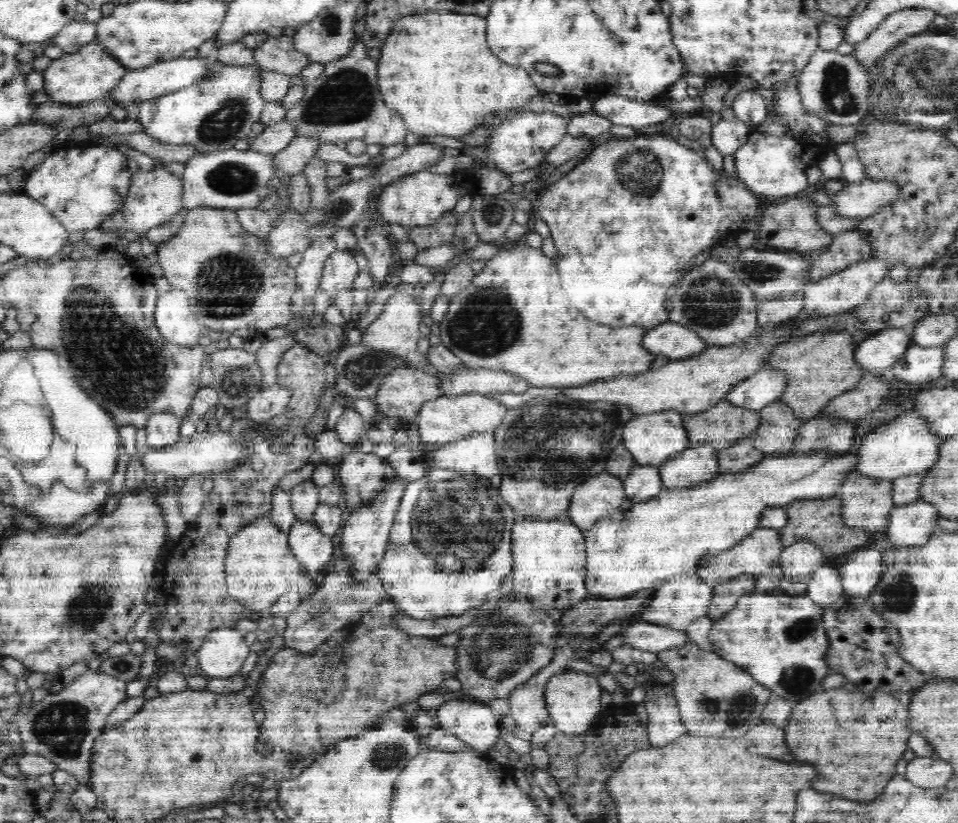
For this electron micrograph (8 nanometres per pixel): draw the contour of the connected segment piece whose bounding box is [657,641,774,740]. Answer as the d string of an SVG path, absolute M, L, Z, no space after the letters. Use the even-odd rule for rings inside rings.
M691 641L682 650L670 649L668 652L657 653L657 658L664 660L668 670L676 674L673 687L687 732L729 735L740 740L754 724L764 720L763 710L774 692L758 682L746 669L718 656L714 651L700 650Z

